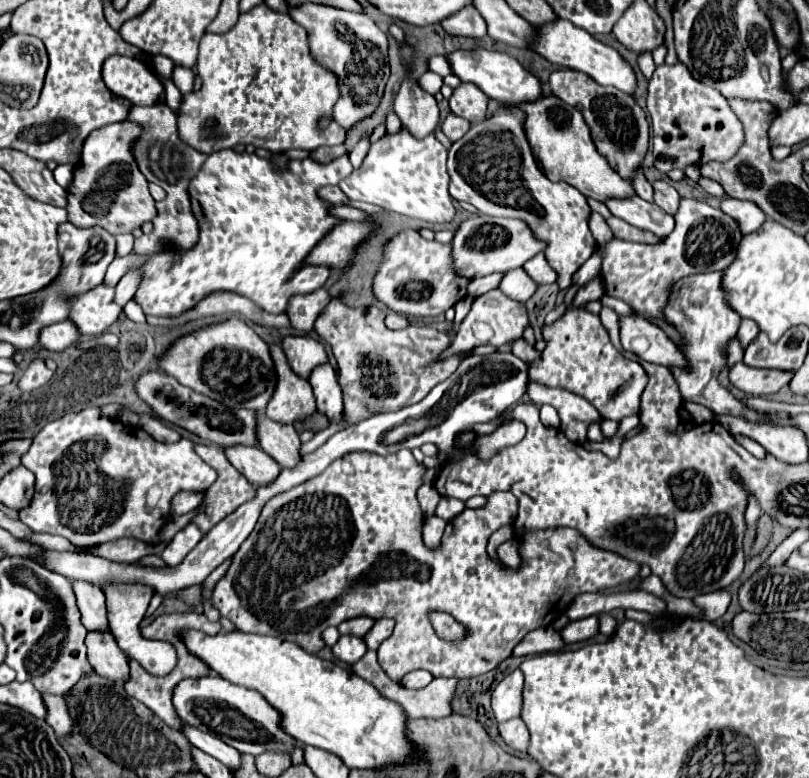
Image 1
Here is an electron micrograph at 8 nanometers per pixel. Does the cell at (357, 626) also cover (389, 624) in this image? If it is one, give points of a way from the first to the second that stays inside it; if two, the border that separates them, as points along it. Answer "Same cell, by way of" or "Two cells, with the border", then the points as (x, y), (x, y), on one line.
Two cells, with the border (364, 638), (364, 635), (366, 635), (366, 633), (368, 633), (368, 631), (370, 631), (370, 629), (373, 627), (374, 621)

